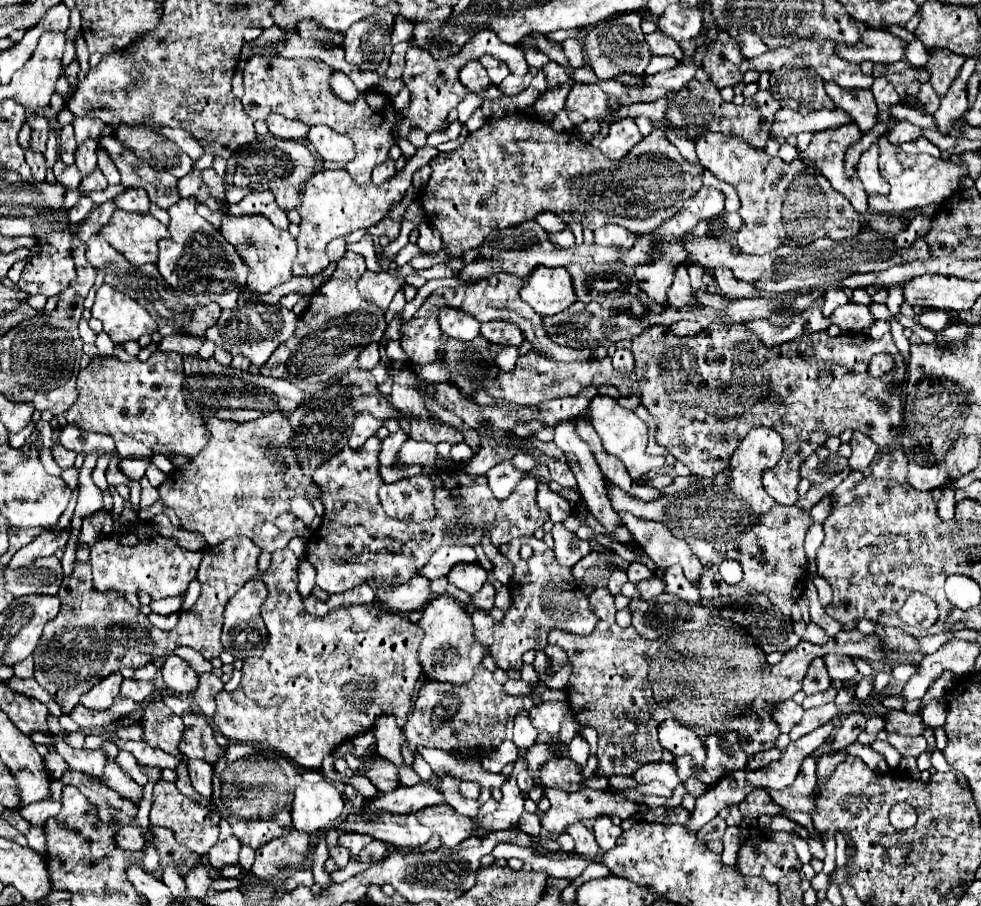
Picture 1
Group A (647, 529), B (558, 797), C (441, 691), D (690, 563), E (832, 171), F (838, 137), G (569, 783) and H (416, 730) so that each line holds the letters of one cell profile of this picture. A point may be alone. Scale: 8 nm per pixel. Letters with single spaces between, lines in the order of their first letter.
A D
B
C H
E F
G

